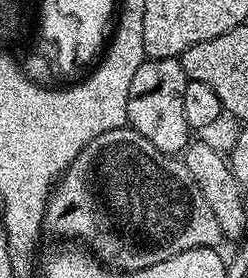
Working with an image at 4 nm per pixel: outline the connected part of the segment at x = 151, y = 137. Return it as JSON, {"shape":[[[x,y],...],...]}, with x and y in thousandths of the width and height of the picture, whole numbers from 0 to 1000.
{"shape":[[[601,209],[548,252],[532,281],[532,309],[516,324],[520,457],[540,460],[629,540],[669,547],[685,561],[746,550],[750,522],[770,514],[774,464],[758,453],[758,424],[742,424],[742,309],[754,284],[730,227],[714,212],[609,216]]]}

